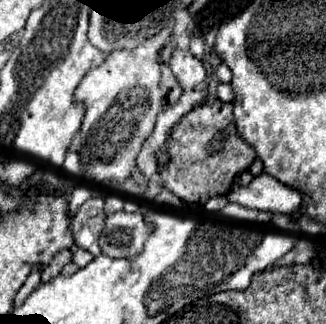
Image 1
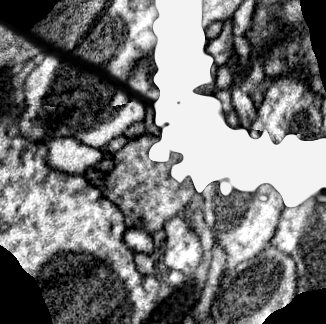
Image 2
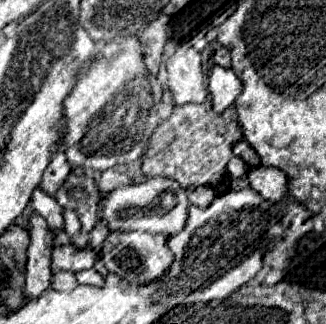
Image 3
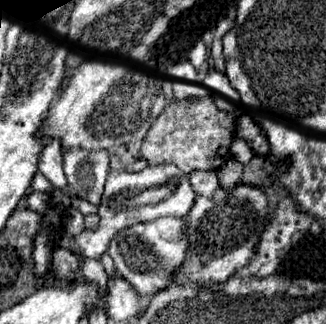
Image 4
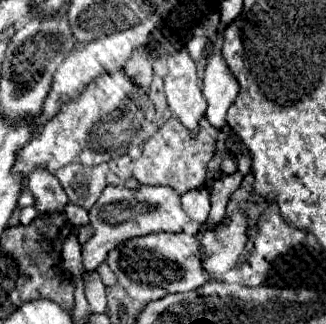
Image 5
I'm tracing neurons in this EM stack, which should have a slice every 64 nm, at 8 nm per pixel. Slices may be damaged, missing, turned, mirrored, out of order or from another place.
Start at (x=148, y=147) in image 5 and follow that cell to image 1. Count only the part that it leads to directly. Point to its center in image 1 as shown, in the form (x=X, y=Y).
(x=203, y=156)

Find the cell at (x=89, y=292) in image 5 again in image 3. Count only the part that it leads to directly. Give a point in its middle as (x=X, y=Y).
(x=90, y=277)

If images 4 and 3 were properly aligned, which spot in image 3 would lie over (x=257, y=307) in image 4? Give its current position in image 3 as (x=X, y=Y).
(x=255, y=314)

